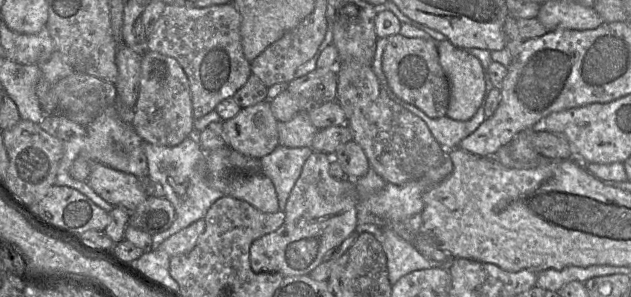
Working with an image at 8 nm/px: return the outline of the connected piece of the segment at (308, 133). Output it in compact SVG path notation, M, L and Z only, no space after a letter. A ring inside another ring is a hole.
M300 112L287 122L278 121L279 145L288 148L311 147L318 129L311 123L308 112Z

